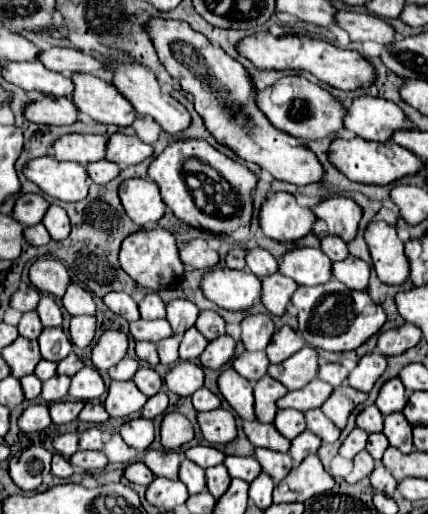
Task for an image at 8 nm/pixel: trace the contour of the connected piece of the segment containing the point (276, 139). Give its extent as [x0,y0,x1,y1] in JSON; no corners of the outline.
[146,17,324,185]

